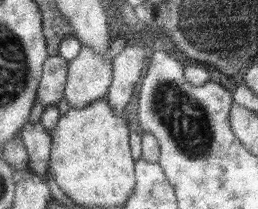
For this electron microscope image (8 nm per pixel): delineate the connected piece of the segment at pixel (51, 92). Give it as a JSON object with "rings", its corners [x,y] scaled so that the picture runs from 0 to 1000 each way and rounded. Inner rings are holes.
{"rings":[[[205,282],[178,306],[159,426],[147,440],[147,488],[120,555],[120,589],[151,589],[167,574],[167,541],[182,502],[213,498],[252,459],[252,426],[267,397],[267,287]]]}

